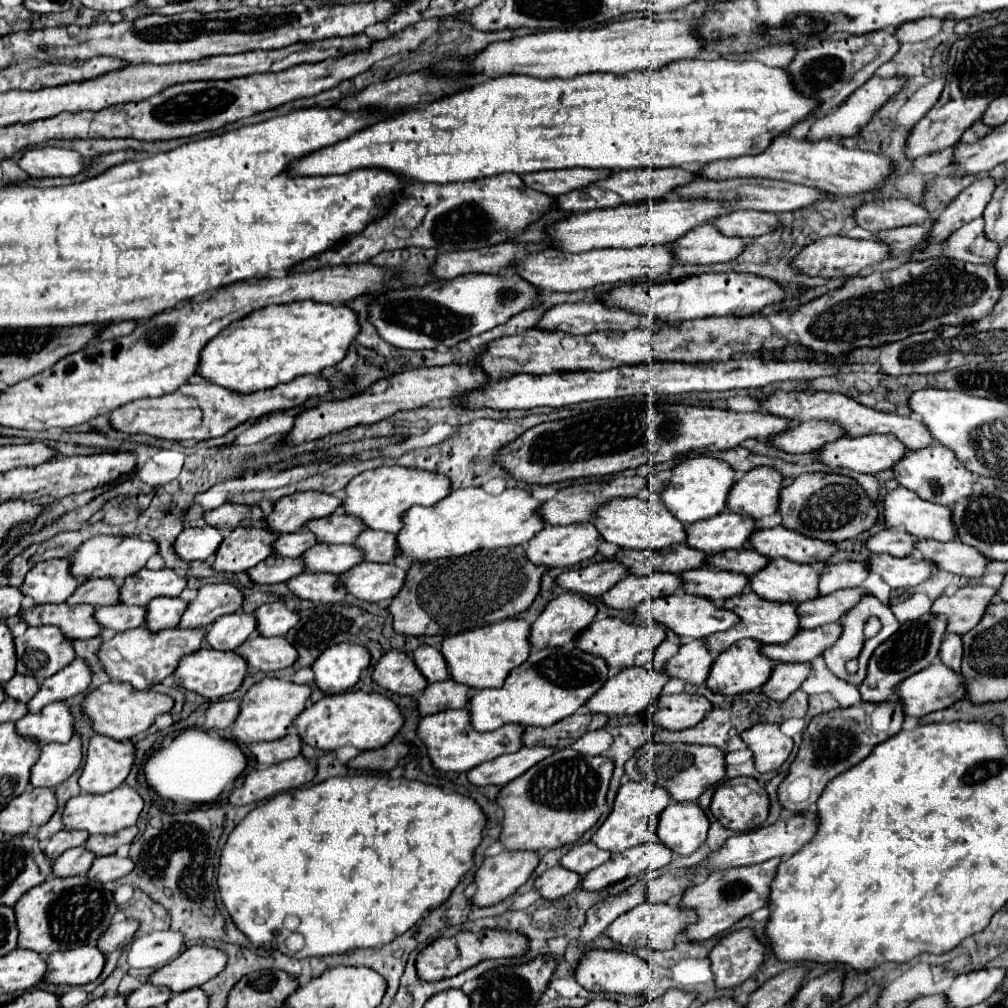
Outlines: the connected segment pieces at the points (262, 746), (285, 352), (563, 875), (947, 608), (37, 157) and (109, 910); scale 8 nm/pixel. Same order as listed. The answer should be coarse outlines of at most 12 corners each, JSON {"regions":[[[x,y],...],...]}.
{"regions":[[[289,733],[277,741],[253,743],[259,765],[275,765],[301,753],[301,739]],[[289,303],[231,323],[199,375],[239,393],[335,367],[347,305]],[[557,865],[537,877],[533,887],[553,901],[571,893],[581,877]],[[967,585],[935,599],[945,635],[963,635],[981,621],[997,589]],[[63,147],[25,151],[19,167],[33,179],[75,177],[81,153]],[[49,877],[13,907],[19,949],[95,945],[117,913],[113,893]]]}

